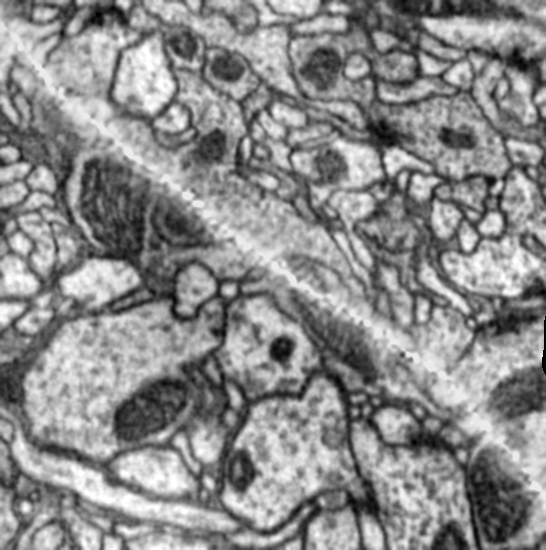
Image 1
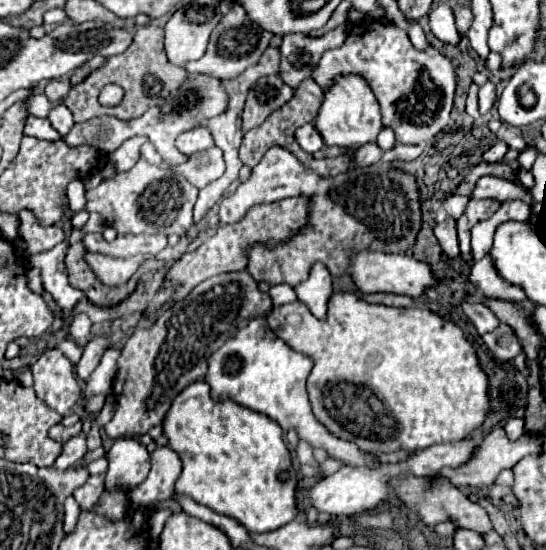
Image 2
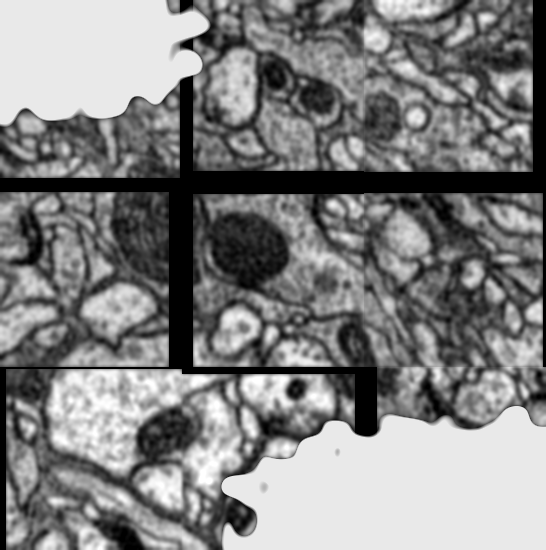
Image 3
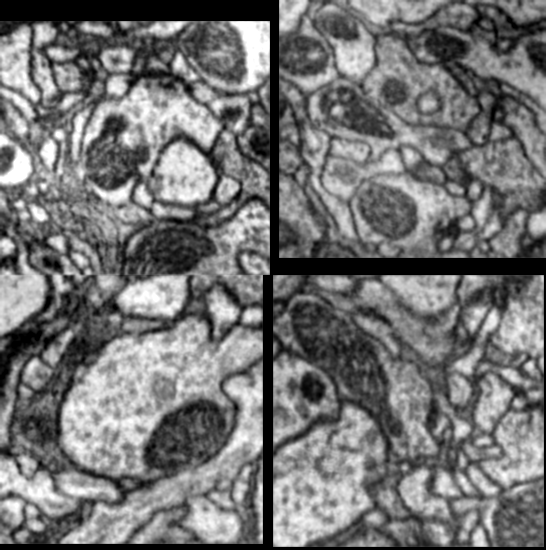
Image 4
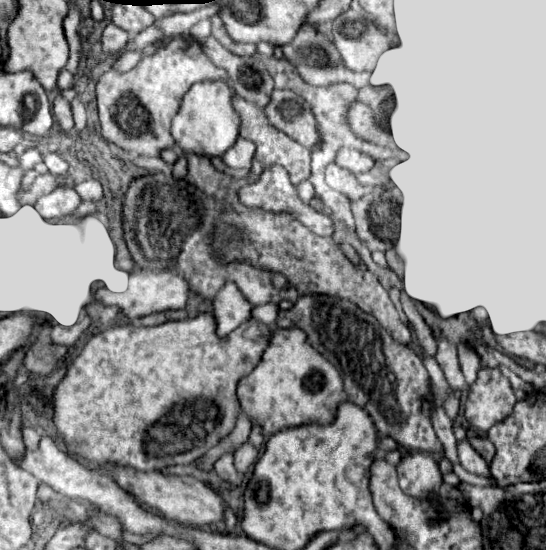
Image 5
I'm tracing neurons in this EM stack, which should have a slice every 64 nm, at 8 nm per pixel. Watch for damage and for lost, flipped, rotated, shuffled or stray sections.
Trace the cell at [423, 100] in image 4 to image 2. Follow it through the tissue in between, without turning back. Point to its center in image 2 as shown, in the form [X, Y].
[109, 97]

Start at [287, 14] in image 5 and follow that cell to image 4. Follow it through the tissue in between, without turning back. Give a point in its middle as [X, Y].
[237, 46]

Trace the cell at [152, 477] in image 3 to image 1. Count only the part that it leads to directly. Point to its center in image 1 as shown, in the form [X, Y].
[159, 473]

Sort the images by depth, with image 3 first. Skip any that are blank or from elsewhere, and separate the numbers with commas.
3, 1, 5, 2, 4

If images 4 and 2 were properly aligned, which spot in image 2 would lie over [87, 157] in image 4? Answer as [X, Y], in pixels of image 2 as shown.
[445, 99]

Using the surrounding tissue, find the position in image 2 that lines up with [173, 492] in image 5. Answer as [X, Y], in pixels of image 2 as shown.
[374, 478]

